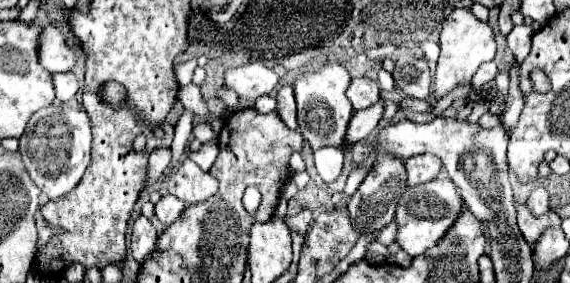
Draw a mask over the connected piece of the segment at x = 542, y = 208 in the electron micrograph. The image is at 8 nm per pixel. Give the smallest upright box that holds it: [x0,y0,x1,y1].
[528,186,550,214]

